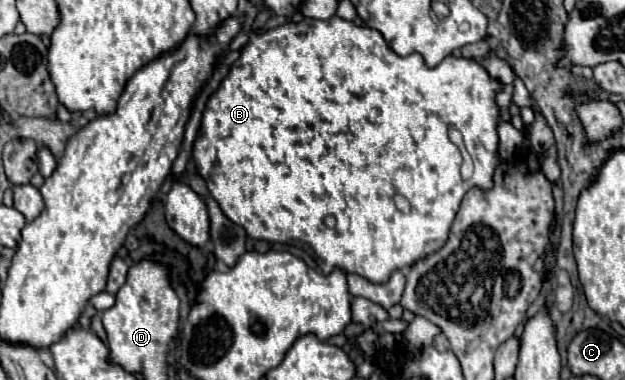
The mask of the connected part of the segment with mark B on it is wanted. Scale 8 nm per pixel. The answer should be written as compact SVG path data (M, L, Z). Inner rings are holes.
M331 17L327 21L319 19L303 19L301 23L289 23L281 25L277 29L271 29L263 35L253 35L249 43L243 47L241 57L231 65L227 77L223 79L223 85L219 85L217 93L209 99L203 125L199 129L199 137L193 147L193 161L197 171L207 183L209 193L219 203L223 213L237 225L245 227L247 235L253 239L265 239L265 241L277 241L277 243L289 243L297 247L311 247L315 255L325 263L323 273L329 275L335 267L343 273L357 273L371 283L385 283L389 281L389 275L395 269L411 267L415 261L425 259L427 255L435 253L445 245L449 239L449 229L455 221L455 215L459 211L459 205L469 189L481 189L489 191L493 189L493 173L497 167L497 149L499 149L499 135L497 127L501 121L501 109L495 101L497 93L501 91L501 81L493 79L487 69L475 61L475 59L463 59L463 57L445 57L437 67L427 67L421 53L411 53L407 57L399 57L391 45L383 39L383 35L377 29L359 27L353 21L345 21L341 17ZM449 129L459 129L463 135L465 149L473 157L475 171L473 177L463 181L459 167L461 167L461 151L457 145L449 139ZM393 195L403 195L411 203L411 213L405 215L397 209ZM327 215L335 217L335 227L325 227L323 219Z

